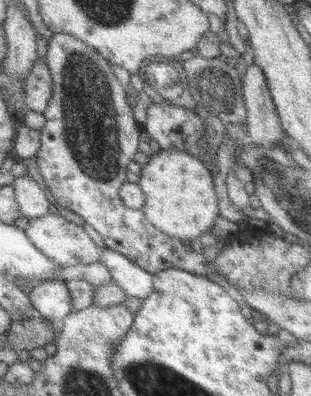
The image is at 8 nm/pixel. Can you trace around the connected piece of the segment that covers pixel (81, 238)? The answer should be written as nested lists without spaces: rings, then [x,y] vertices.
[[[46,213],[43,217],[27,221],[27,227],[23,230],[25,238],[41,252],[43,257],[49,258],[57,267],[91,264],[98,260],[100,249],[75,222],[69,222],[57,213]]]

